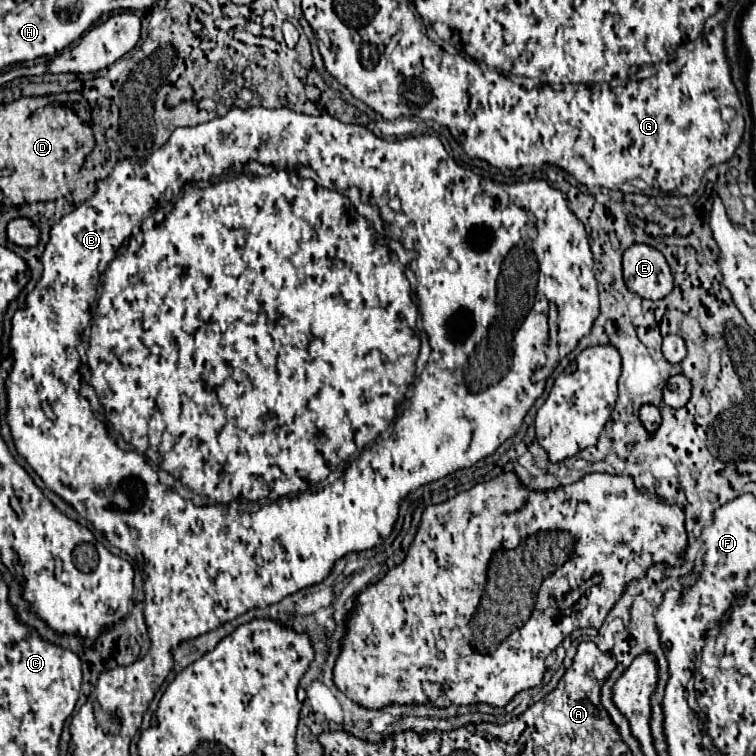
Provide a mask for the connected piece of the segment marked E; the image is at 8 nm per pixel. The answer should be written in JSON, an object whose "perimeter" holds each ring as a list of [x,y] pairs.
{"perimeter":[[[634,244],[624,252],[626,286],[646,300],[662,300],[674,288],[666,258],[652,246]]]}

